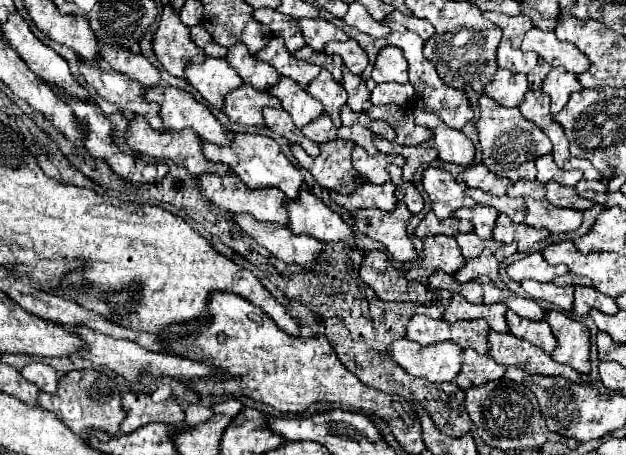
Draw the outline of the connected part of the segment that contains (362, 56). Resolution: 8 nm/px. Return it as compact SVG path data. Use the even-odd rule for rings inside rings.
M346 40L342 44L338 44L340 48L336 48L336 52L328 52L328 54L340 54L344 64L348 66L348 70L352 74L362 74L364 68L368 66L368 54L364 48L360 48L360 44L356 40Z

